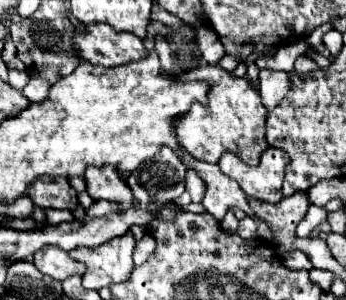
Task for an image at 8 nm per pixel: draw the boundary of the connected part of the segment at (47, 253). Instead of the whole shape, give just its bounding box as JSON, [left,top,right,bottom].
[33,246,87,282]

